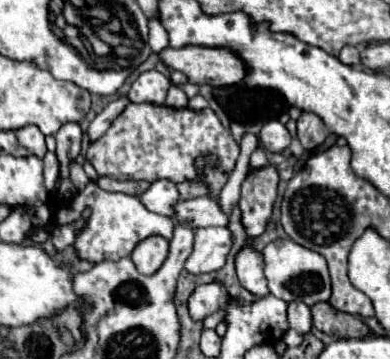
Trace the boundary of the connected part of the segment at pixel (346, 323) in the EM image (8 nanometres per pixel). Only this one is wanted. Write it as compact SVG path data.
M319 302L311 308L313 326L331 338L365 338L369 336L369 328L365 322L353 314L345 314L333 310L329 302Z

